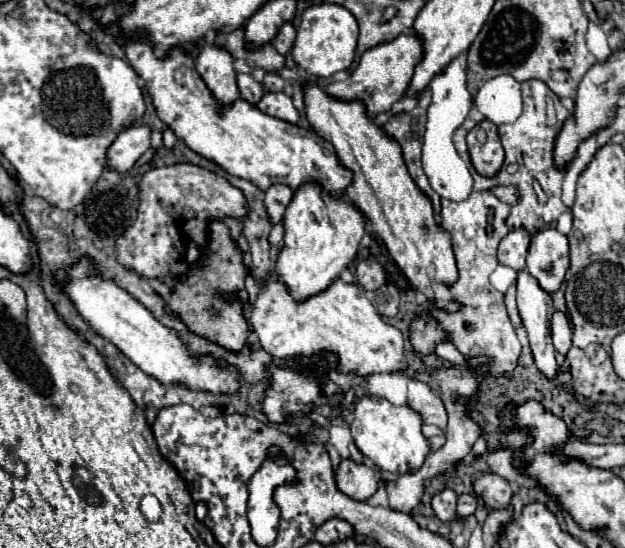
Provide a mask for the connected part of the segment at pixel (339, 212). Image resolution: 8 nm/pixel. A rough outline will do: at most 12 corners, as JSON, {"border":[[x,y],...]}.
{"border":[[316,183],[294,193],[274,269],[294,301],[340,277],[366,219]]}

